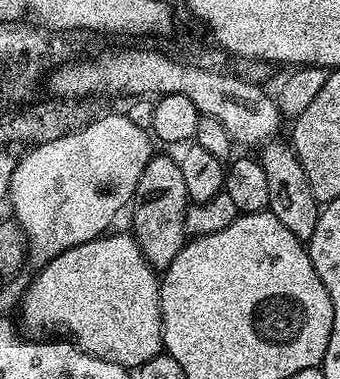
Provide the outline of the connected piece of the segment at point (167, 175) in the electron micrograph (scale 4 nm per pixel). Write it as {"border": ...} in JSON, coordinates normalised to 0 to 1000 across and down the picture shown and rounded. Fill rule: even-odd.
{"border":[[[474,401],[453,404],[441,427],[421,449],[406,496],[388,517],[391,599],[385,615],[409,644],[421,675],[441,702],[465,718],[482,712],[526,675],[544,652],[544,551],[562,541],[550,483],[538,478],[532,430],[518,414],[494,417]]]}

